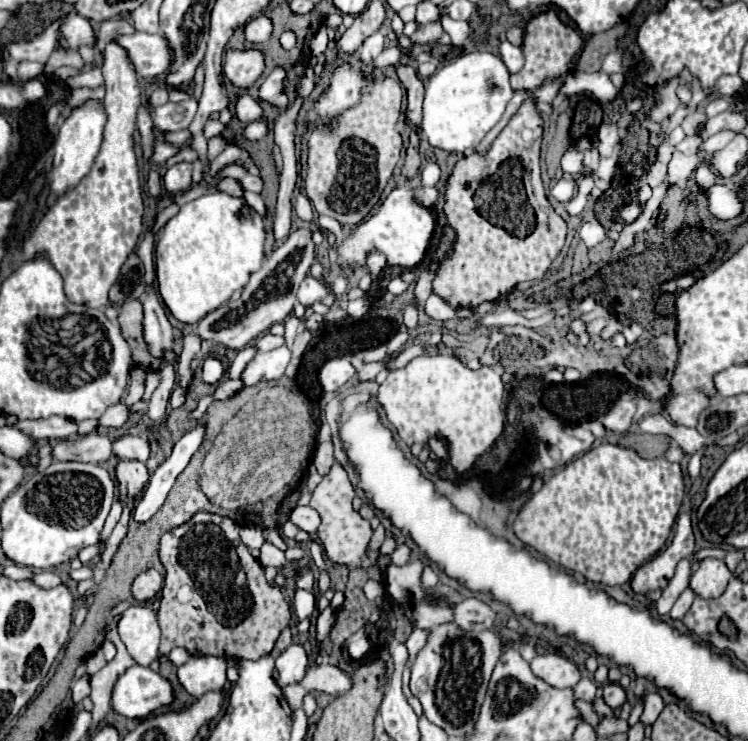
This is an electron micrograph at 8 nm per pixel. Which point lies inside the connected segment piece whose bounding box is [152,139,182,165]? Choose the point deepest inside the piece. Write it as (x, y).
(163, 151)

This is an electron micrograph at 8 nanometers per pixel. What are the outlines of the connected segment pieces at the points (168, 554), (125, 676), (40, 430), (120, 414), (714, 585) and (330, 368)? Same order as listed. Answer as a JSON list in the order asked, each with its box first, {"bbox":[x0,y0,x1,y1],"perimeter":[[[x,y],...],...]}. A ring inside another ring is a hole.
[{"bbox":[158,513,290,659],"perimeter":[[[198,513],[188,523],[168,531],[160,539],[160,561],[166,569],[158,625],[162,629],[160,653],[170,653],[174,647],[184,647],[192,655],[216,655],[216,657],[244,657],[260,659],[268,655],[280,635],[280,631],[290,623],[290,605],[278,587],[266,583],[262,565],[250,555],[248,547],[240,541],[238,525],[220,515]],[[188,547],[192,547],[192,557]]]},{"bbox":[110,665,172,719],"perimeter":[[[132,665],[114,683],[110,705],[124,717],[144,719],[156,709],[170,705],[172,699],[170,681],[148,667]]]},{"bbox":[18,417,78,439],"perimeter":[[[50,417],[50,419],[38,419],[38,421],[18,421],[18,429],[28,433],[36,439],[68,439],[76,435],[78,425],[64,417]]]},{"bbox":[100,401,130,429],"perimeter":[[[120,401],[120,403],[116,403],[116,405],[112,405],[112,407],[106,409],[106,413],[102,415],[100,423],[102,423],[104,427],[114,427],[114,429],[118,429],[118,427],[124,427],[124,423],[126,423],[128,419],[130,419],[130,407]]]},{"bbox":[690,557,732,599],"perimeter":[[[708,557],[708,559],[702,559],[700,567],[692,573],[690,589],[702,599],[716,599],[718,595],[722,595],[730,579],[732,579],[732,573],[728,571],[726,563],[722,559]]]},{"bbox":[318,357,354,393],"perimeter":[[[338,357],[338,359],[330,359],[324,363],[318,374],[319,382],[324,391],[334,393],[340,387],[344,387],[352,377],[354,377],[354,367],[348,359]]]}]

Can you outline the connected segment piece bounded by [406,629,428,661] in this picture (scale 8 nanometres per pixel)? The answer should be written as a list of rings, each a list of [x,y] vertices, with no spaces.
[[[414,629],[414,631],[412,631],[412,635],[410,635],[408,641],[406,641],[406,647],[408,647],[408,653],[410,653],[410,661],[412,661],[412,659],[416,657],[416,653],[424,647],[426,637],[428,637],[428,631],[424,631],[424,629]]]

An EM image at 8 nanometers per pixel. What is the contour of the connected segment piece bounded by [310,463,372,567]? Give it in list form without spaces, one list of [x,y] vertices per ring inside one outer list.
[[[334,463],[332,471],[326,477],[322,477],[322,481],[316,485],[316,489],[312,493],[312,501],[310,501],[310,507],[314,507],[322,517],[322,523],[320,523],[320,529],[318,529],[318,539],[322,541],[322,545],[326,549],[326,555],[334,563],[340,563],[340,565],[346,565],[346,567],[354,567],[356,563],[364,561],[366,547],[368,547],[370,537],[372,537],[370,521],[362,519],[360,513],[356,513],[352,509],[354,495],[356,495],[354,487],[352,487],[346,471],[342,469],[342,465]]]

